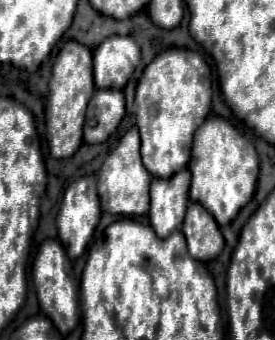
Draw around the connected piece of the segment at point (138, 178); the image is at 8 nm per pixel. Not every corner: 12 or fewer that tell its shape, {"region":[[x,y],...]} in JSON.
{"region":[[132,127],[98,171],[102,211],[146,215],[152,175]]}

